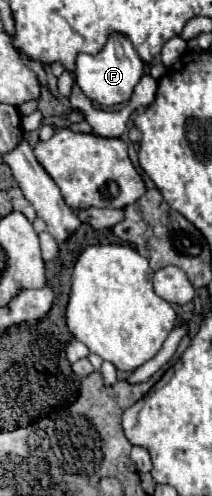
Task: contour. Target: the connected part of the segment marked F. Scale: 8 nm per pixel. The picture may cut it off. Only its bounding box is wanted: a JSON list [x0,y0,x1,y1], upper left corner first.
[76,33,144,105]

